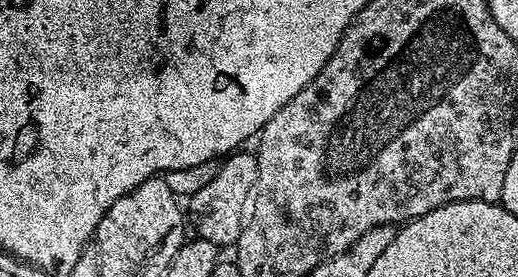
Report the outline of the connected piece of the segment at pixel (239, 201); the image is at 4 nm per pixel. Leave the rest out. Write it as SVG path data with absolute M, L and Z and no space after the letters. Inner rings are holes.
M236 151L223 158L220 170L197 191L192 202L186 205L186 217L196 228L195 236L201 241L209 241L218 247L235 246L236 240L244 230L246 210L258 179L258 163L255 152Z

